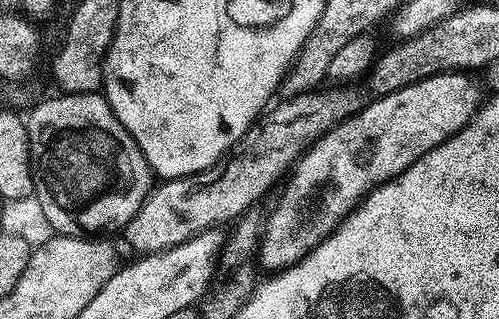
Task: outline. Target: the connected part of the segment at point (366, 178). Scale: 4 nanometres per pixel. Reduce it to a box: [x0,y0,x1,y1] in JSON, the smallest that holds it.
[259,71,482,269]

